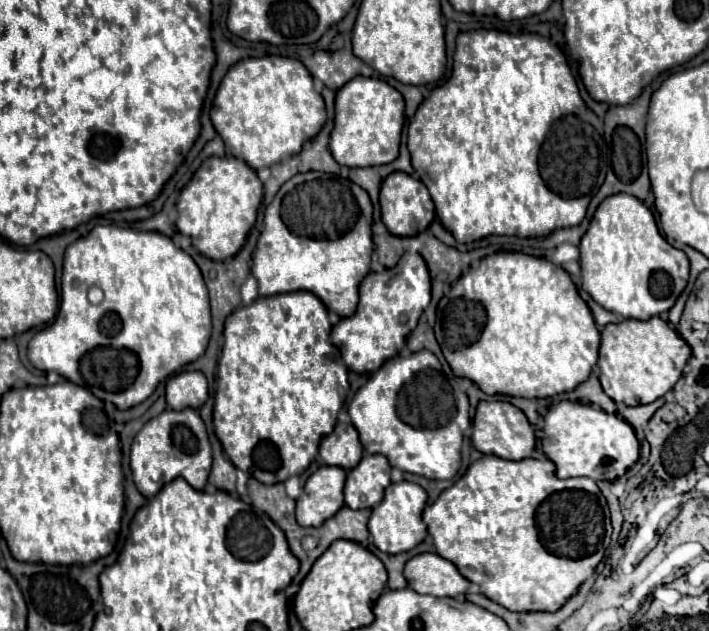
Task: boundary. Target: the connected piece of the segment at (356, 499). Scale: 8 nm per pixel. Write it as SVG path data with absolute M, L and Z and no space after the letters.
M364 454L358 466L348 470L346 478L346 504L352 510L372 508L384 496L384 488L390 484L390 462L382 454Z

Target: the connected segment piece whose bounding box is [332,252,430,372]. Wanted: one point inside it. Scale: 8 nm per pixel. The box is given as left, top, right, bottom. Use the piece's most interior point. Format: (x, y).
(391, 302)

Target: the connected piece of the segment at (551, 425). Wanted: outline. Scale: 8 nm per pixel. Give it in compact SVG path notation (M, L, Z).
M570 400L554 404L544 416L542 432L544 454L556 464L558 478L588 476L592 480L616 480L624 476L640 454L640 442L634 428L616 414L608 414L592 404Z

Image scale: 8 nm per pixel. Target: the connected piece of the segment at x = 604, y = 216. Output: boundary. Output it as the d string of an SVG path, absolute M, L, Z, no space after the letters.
M612 194L596 208L588 232L580 240L580 266L584 290L606 310L622 318L650 320L670 310L688 282L688 258L682 250L670 246L658 232L654 214L638 198L630 194Z

